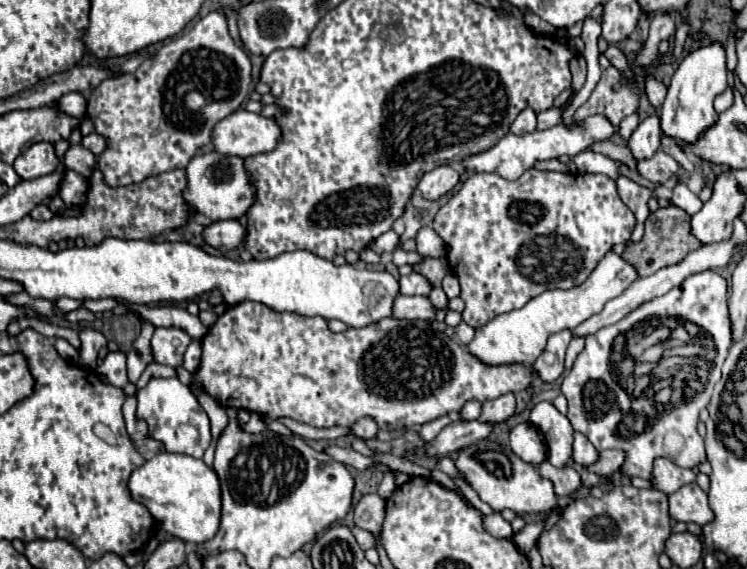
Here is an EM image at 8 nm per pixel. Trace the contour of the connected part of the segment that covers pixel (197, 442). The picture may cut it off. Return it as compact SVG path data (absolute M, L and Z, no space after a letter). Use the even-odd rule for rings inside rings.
M151 379L143 389L137 391L137 415L149 425L151 437L163 441L165 451L185 453L201 459L211 443L209 417L201 409L197 397L179 379Z

